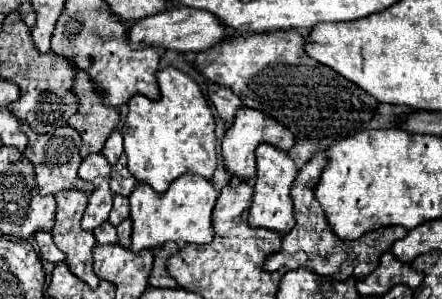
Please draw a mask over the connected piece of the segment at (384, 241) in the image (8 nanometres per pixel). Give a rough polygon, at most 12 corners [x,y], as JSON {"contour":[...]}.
{"contour":[[317,152],[297,174],[295,220],[265,272],[307,268],[337,282],[377,266],[401,226],[339,240],[315,200],[325,166]]}

